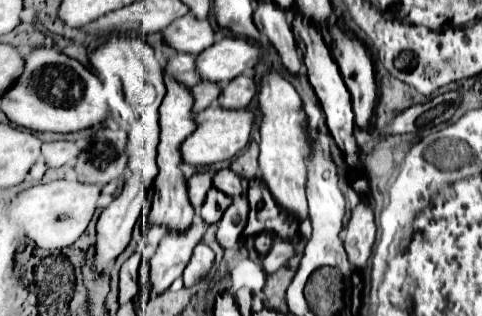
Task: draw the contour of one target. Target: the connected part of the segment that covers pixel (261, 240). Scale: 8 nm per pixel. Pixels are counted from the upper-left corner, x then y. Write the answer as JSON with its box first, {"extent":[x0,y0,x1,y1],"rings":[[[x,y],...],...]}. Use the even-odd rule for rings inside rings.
{"extent":[255,234,275,256],"rings":[[[259,234],[259,236],[255,236],[255,250],[259,252],[259,256],[265,256],[269,252],[273,240],[275,240],[273,234]]]}

